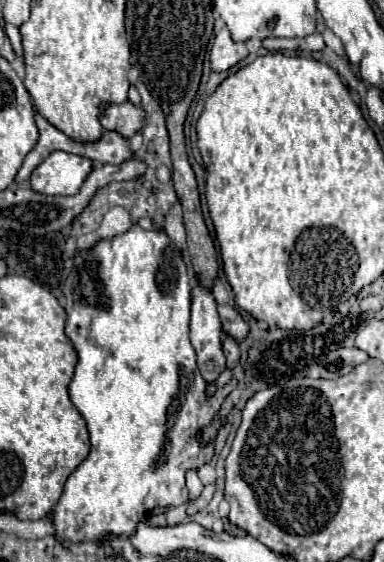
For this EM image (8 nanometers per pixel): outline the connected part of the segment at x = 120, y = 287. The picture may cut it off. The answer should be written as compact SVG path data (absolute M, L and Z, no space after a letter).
M134 224L128 232L124 232L122 236L114 236L110 240L102 240L98 242L94 248L90 250L78 250L76 258L74 258L74 270L70 272L70 276L64 282L64 296L66 296L66 336L70 338L76 354L78 354L78 364L74 370L74 378L68 386L70 392L70 400L76 406L76 410L82 414L82 418L88 424L88 432L90 432L90 454L88 458L70 474L70 478L66 480L64 492L58 500L58 504L54 506L54 528L56 528L56 538L60 542L72 542L72 544L80 544L84 540L90 542L102 542L102 540L110 540L112 536L134 536L136 528L140 522L146 520L146 514L150 510L154 510L156 506L182 506L188 500L188 488L186 488L186 472L188 470L200 470L200 466L208 464L214 456L214 442L204 442L200 440L200 434L204 428L210 426L212 418L218 414L224 398L238 388L238 380L232 378L226 386L222 386L214 396L206 394L206 380L202 378L198 364L196 364L196 352L190 344L190 278L188 278L188 270L186 264L180 256L180 252L174 248L174 244L168 240L164 230L142 230L138 224Z

